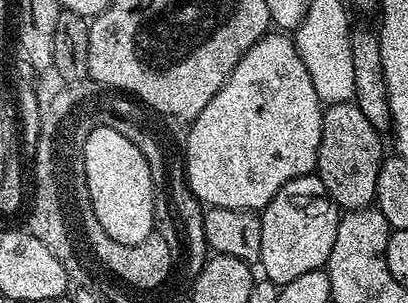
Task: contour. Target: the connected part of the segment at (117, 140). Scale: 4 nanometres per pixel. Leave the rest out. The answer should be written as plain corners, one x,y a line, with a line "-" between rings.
99,127
91,131
87,136
86,146
83,147
83,159
85,160
87,175
87,190
90,191
91,207
95,211
95,219
99,219
103,231
115,239
115,243
143,243
155,229
153,215
153,180
151,179
151,167
139,147
135,147
126,136
111,127

